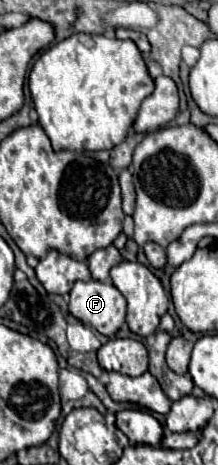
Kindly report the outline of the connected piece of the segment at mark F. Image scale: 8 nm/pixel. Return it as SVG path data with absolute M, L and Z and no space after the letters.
M76 281L68 307L76 319L106 337L114 337L126 317L126 299L110 281Z

